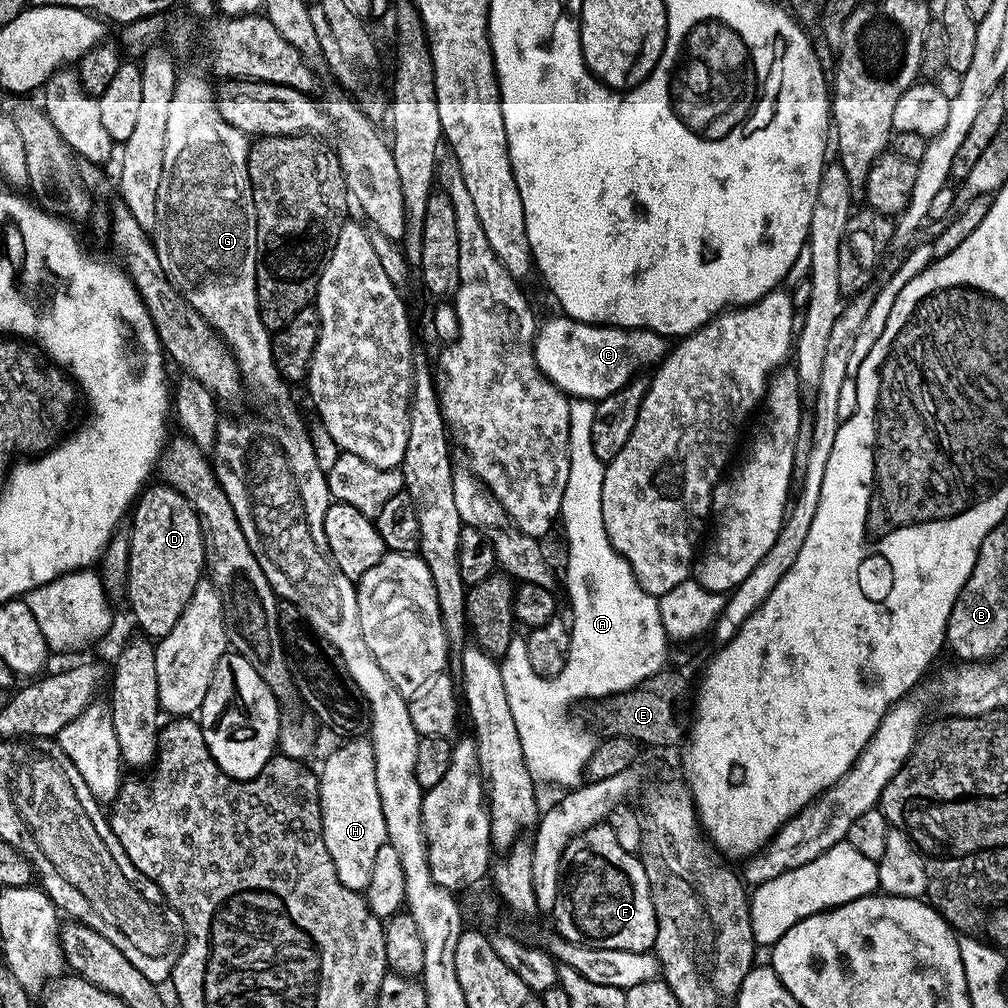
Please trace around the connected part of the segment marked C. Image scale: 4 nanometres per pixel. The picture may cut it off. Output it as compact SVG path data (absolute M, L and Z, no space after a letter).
M563 314L555 315L537 327L532 353L540 373L569 398L593 402L606 398L622 390L628 381L637 379L643 373L640 372L643 368L651 369L659 365L670 351L669 341L648 328L614 328L610 324L587 324L581 320L571 320Z

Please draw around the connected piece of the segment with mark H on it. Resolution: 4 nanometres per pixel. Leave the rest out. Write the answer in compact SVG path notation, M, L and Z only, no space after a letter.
M348 738L341 748L336 748L324 760L324 769L319 769L320 809L322 810L322 826L326 850L330 850L330 858L334 858L334 870L338 870L338 882L359 893L363 893L370 882L370 874L374 870L374 858L378 850L386 843L386 818L382 818L382 798L378 798L378 778L376 777L376 759L371 739Z

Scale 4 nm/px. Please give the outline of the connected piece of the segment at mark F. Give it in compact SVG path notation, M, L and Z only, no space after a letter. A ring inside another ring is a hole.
M606 822L595 824L580 836L574 836L560 858L558 898L551 915L556 919L555 931L570 943L595 948L647 952L656 947L656 915L650 898L650 882L646 882L644 861L635 852L627 852Z

